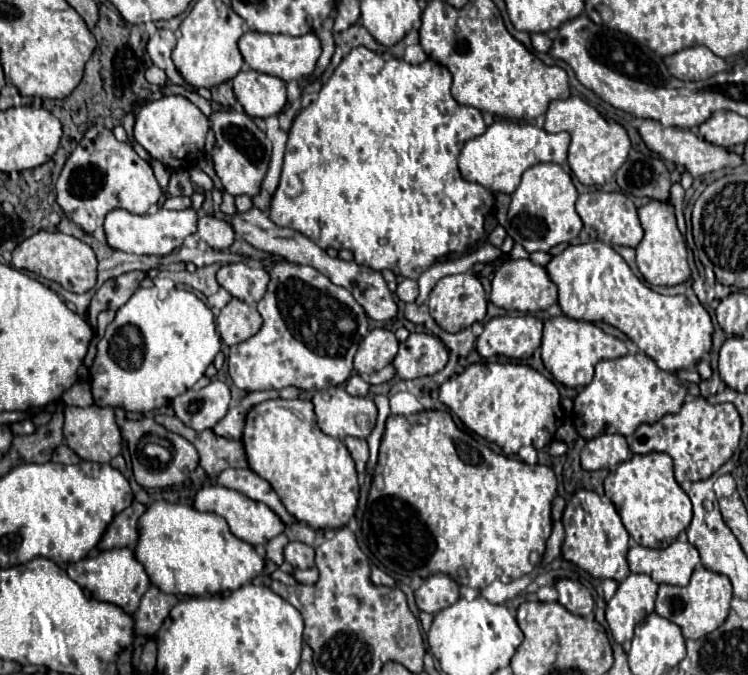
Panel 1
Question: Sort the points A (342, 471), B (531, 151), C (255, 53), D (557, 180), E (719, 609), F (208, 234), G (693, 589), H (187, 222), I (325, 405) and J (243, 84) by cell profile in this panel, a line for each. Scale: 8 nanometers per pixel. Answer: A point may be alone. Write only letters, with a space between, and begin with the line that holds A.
A
B
C
D
E G
F
H
I
J

